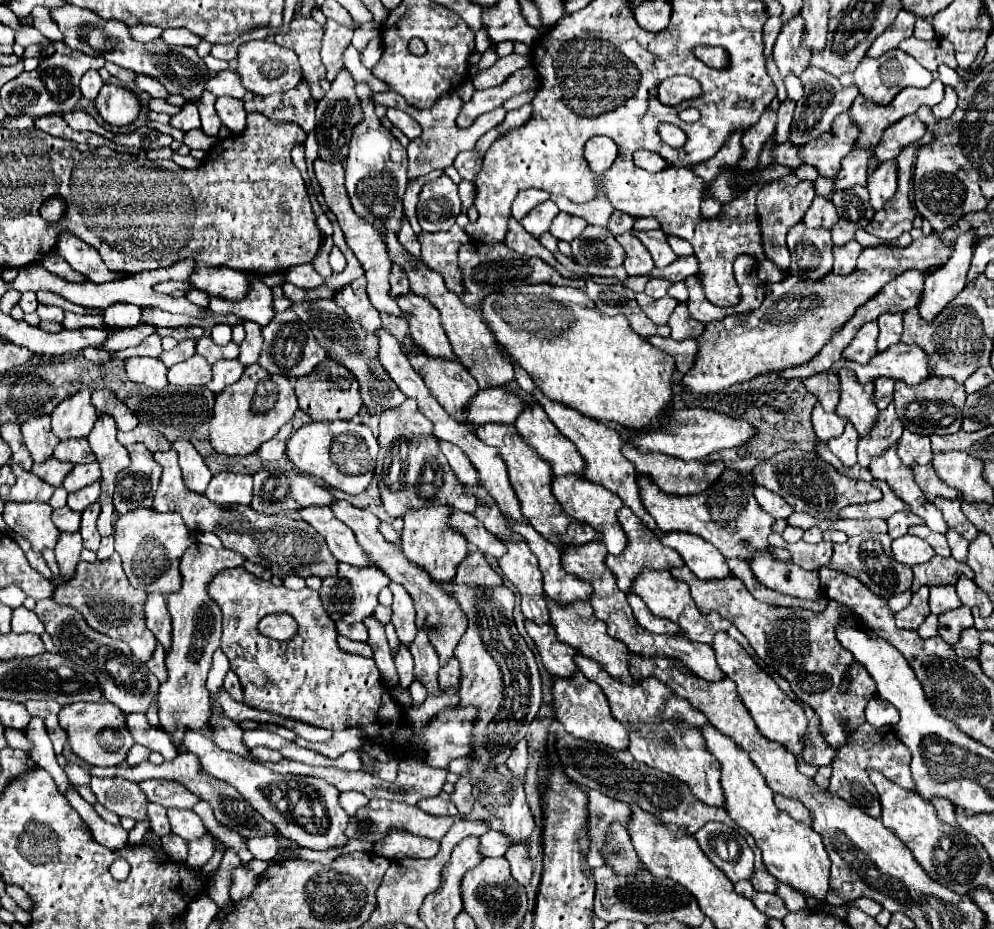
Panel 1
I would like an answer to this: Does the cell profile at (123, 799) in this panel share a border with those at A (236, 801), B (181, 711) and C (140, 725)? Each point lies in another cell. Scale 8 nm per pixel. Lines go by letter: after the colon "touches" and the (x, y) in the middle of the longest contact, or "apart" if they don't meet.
A: touches (116, 775)
B: apart
C: apart

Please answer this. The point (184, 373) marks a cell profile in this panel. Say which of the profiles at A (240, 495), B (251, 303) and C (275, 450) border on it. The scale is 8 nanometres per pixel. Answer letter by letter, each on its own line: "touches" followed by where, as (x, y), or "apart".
A: apart
B: apart
C: apart

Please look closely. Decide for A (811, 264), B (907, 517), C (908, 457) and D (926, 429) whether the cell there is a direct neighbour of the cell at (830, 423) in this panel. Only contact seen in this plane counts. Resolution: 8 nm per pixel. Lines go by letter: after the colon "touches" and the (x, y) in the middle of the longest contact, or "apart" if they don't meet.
A: apart
B: apart
C: apart
D: apart

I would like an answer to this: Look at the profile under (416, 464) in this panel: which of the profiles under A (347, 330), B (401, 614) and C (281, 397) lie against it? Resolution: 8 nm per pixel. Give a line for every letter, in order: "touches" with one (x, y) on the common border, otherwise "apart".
A: touches (393, 407)
B: apart
C: apart

